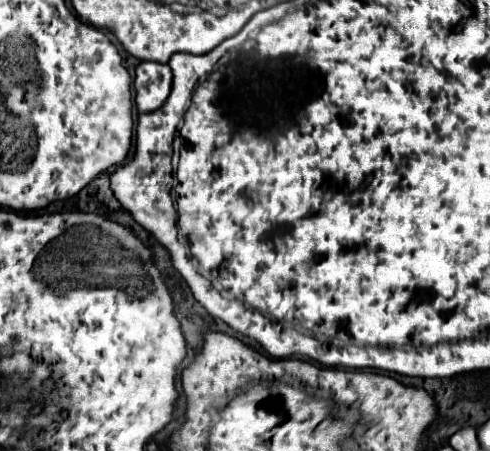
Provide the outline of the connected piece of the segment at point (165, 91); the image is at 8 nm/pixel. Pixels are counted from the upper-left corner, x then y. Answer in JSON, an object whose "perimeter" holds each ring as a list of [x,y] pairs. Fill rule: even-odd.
{"perimeter":[[[152,61],[140,63],[136,67],[136,105],[140,113],[152,113],[164,105],[172,87],[172,71],[168,65],[158,65]]]}

